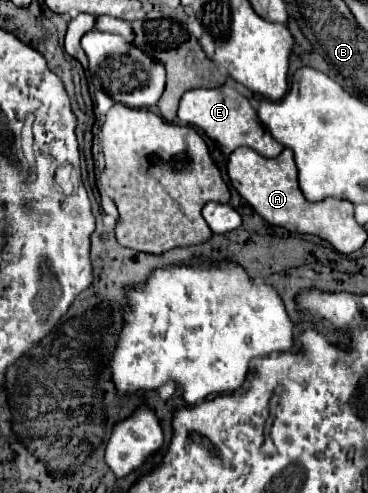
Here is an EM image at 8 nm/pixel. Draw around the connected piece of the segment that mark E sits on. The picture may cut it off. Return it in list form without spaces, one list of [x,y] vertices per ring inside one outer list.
[[[226,84],[220,88],[214,88],[214,90],[204,90],[204,88],[188,90],[180,100],[178,120],[182,124],[200,128],[210,140],[214,140],[220,146],[220,150],[224,154],[232,154],[236,148],[248,146],[266,158],[278,156],[278,142],[258,120],[252,104],[242,94],[238,94],[234,88],[228,88]]]

